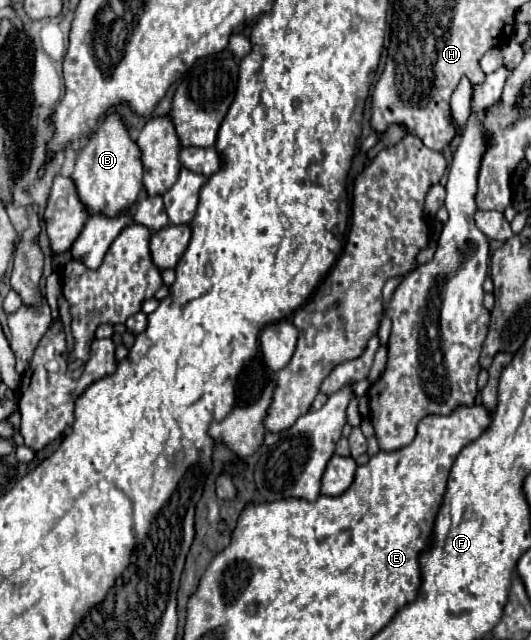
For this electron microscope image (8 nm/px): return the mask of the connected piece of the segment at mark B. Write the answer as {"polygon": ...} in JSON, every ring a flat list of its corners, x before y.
{"polygon":[[111,113,87,141,87,145,79,151,75,171,71,175,79,201,85,205,89,213,99,213,107,217,119,217,123,211,129,211,143,187,143,165,141,151,135,141,129,137,129,129,121,121,117,113]]}

